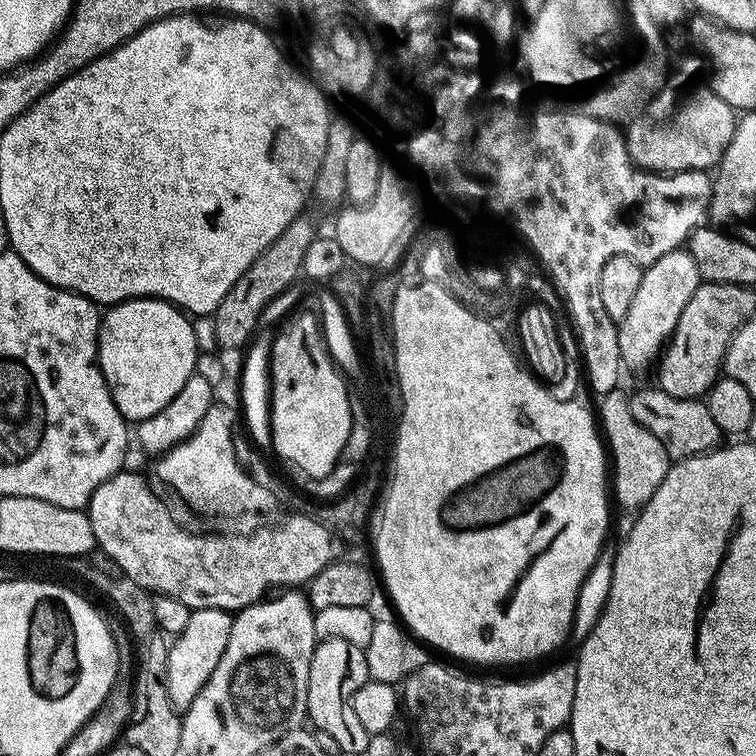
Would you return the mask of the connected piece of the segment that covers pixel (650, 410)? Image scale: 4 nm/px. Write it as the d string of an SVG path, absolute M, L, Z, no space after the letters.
M658 386L652 388L640 388L629 395L630 414L638 418L662 446L666 446L666 454L673 460L684 460L688 456L701 456L703 452L711 452L712 449L721 447L722 433L720 427L710 415L707 403L703 399L687 400L686 398L674 398L666 394Z

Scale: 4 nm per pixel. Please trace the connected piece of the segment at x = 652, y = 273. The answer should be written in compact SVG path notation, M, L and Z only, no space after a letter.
M683 247L674 249L670 254L662 254L662 258L658 258L653 264L644 268L642 282L638 286L634 298L630 301L630 310L626 310L626 318L618 321L616 326L620 363L625 369L633 368L634 371L640 372L643 368L648 368L651 364L653 367L657 363L662 349L672 336L672 331L682 310L686 310L686 302L690 302L690 298L694 298L694 290L698 290L701 283L698 262L694 262L692 253Z

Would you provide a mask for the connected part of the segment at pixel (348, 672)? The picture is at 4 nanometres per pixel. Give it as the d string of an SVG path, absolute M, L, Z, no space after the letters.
M321 640L317 643L310 658L310 676L306 690L308 703L307 719L313 720L315 727L331 734L338 742L341 753L362 754L370 739L368 732L362 730L358 717L352 709L352 695L369 679L363 648L351 648L341 640Z

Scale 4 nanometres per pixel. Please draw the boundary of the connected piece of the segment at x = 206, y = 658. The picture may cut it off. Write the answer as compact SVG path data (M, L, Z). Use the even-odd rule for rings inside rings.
M213 608L195 609L190 614L190 622L186 622L179 636L168 644L164 685L170 694L170 702L177 710L187 710L194 698L198 698L198 690L202 690L210 674L214 674L214 666L218 666L230 638L232 617L233 613Z

